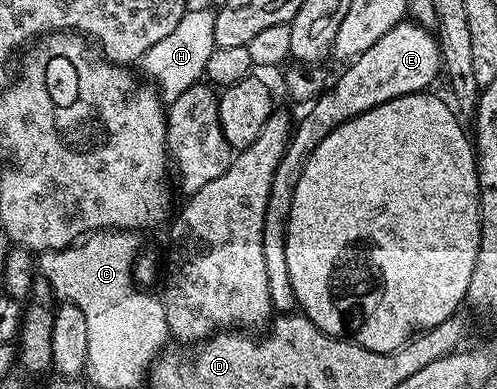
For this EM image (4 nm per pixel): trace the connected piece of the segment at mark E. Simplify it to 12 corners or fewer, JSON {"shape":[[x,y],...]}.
{"shape":[[398,22],[293,127],[273,173],[262,243],[275,313],[297,309],[286,222],[303,163],[340,123],[423,93],[437,37]]}

